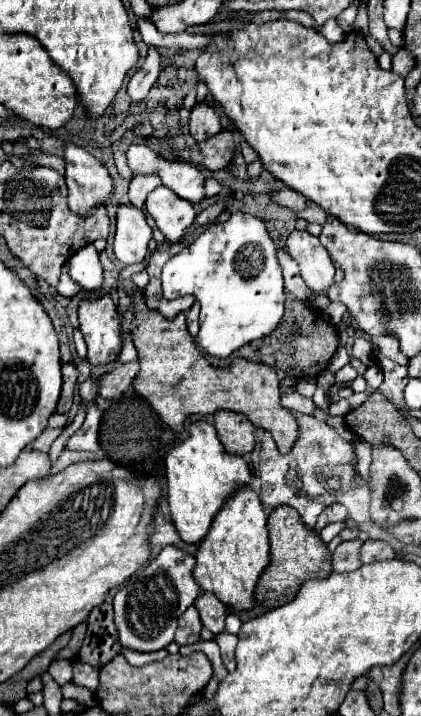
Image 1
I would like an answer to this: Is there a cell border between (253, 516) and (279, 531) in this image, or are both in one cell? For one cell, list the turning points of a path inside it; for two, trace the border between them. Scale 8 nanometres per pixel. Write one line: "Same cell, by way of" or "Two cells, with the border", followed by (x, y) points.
Two cells, with the border (255, 603), (256, 586), (264, 570), (271, 562), (269, 532), (267, 529), (268, 510)

